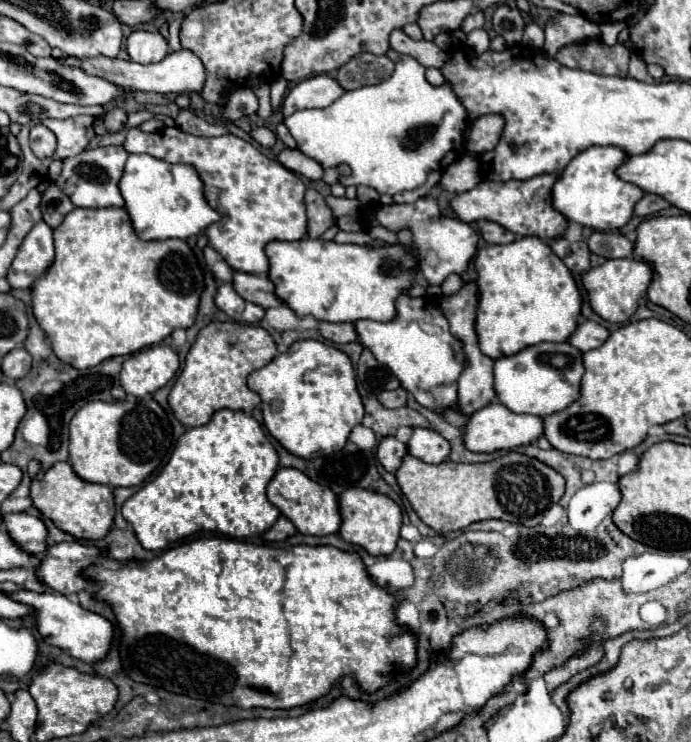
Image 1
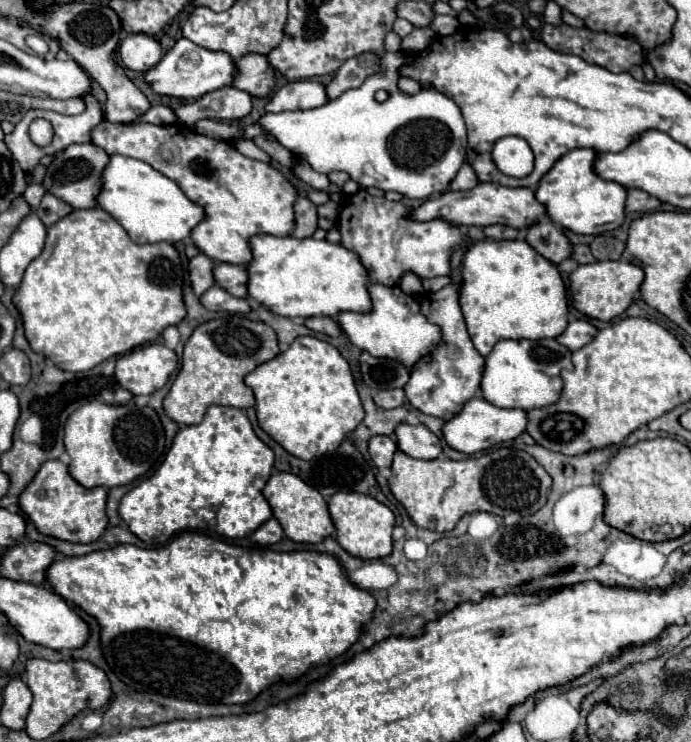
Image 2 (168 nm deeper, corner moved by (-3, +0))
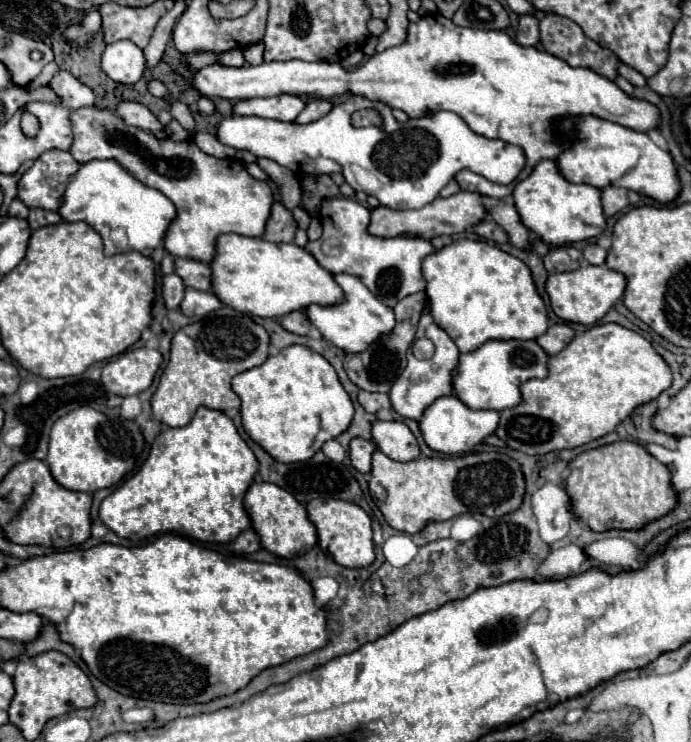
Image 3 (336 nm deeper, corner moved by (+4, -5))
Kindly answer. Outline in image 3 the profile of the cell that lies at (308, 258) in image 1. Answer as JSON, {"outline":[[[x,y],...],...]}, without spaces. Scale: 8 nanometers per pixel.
{"outline":[[[220,234],[210,268],[212,292],[222,304],[244,314],[280,318],[288,312],[302,310],[308,304],[332,306],[344,300],[344,292],[334,282],[334,276],[296,244],[274,244],[262,238]]]}

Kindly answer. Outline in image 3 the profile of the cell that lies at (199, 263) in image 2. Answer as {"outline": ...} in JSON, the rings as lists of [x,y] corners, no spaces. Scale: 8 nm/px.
{"outline":[[[176,274],[162,276],[160,296],[162,296],[164,308],[168,308],[168,310],[178,308],[178,306],[180,306],[180,302],[182,302],[182,298],[184,298],[184,282],[182,282]]]}

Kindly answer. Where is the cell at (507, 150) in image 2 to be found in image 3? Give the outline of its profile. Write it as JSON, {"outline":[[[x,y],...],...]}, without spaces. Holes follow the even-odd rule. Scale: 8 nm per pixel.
{"outline":[[[348,96],[342,104],[334,106],[324,118],[312,122],[312,124],[294,124],[294,122],[278,122],[268,118],[256,118],[256,116],[230,116],[222,118],[216,126],[216,138],[232,146],[236,150],[248,150],[254,156],[270,158],[286,168],[290,168],[294,174],[332,174],[342,172],[345,182],[355,191],[363,191],[368,196],[374,196],[380,200],[382,206],[392,210],[410,210],[410,208],[422,208],[430,204],[440,190],[456,176],[460,170],[472,170],[492,182],[498,184],[510,184],[518,172],[524,166],[524,152],[518,146],[512,146],[508,142],[500,140],[488,140],[480,138],[480,134],[472,134],[468,130],[468,124],[454,112],[436,112],[432,116],[424,116],[418,120],[398,122],[392,116],[392,110],[382,102],[370,102],[360,96]],[[376,108],[380,118],[384,120],[384,128],[380,126],[366,126],[366,128],[354,128],[350,124],[350,116],[356,110]]]}

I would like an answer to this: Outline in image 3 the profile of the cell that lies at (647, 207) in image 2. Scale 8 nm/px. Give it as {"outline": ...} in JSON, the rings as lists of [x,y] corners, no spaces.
{"outline":[[[606,186],[602,192],[602,208],[606,216],[614,216],[630,206],[636,206],[640,202],[640,196],[634,190],[624,190],[616,186]]]}

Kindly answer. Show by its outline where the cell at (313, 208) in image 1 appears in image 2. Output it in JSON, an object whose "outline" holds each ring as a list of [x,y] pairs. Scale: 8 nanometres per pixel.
{"outline":[[[299,197],[295,201],[295,231],[293,231],[293,237],[311,237],[315,231],[317,231],[317,205],[311,203],[307,197]]]}

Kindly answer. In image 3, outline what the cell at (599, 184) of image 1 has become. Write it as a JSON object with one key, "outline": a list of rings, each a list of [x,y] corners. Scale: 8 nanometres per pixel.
{"outline":[[[554,160],[538,162],[532,174],[514,186],[512,196],[522,224],[544,244],[562,246],[566,242],[596,238],[606,228],[606,218],[600,206],[600,190],[584,184],[570,184],[558,172]]]}

